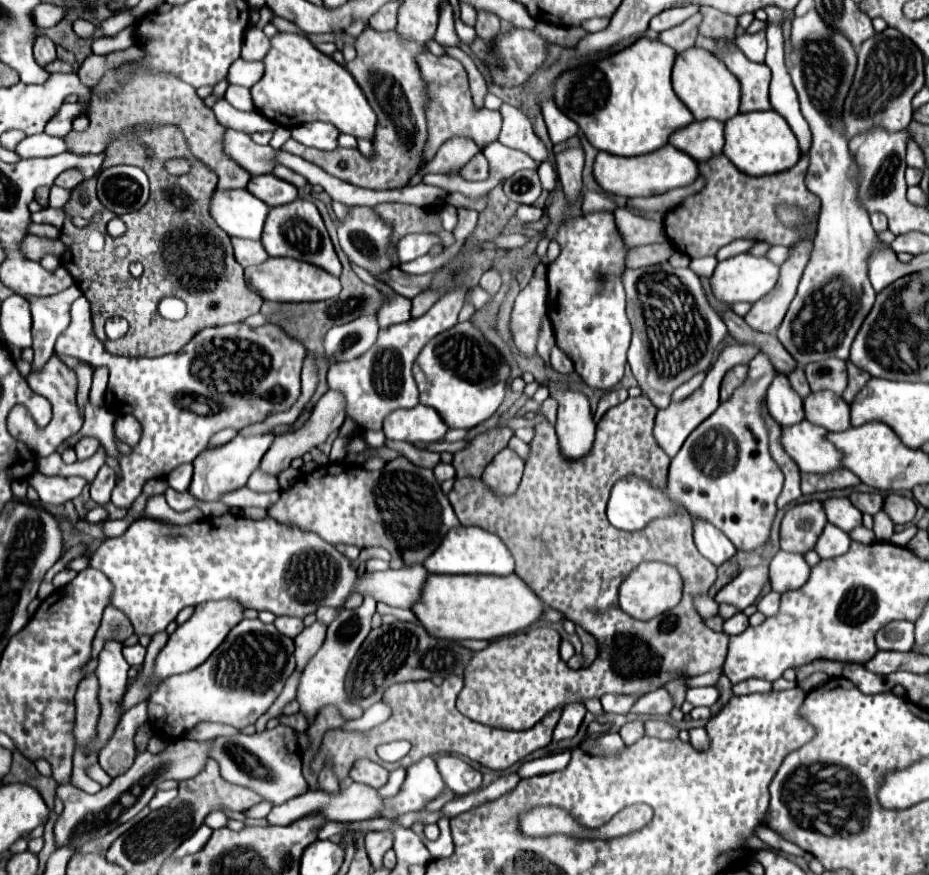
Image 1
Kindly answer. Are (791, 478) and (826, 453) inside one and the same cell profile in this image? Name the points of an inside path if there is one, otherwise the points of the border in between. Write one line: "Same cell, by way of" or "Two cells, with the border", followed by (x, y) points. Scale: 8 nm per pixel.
Two cells, with the border (781, 426), (780, 444), (782, 445), (784, 452), (788, 454), (788, 456), (792, 458), (792, 460), (798, 465), (798, 468), (801, 470), (801, 472)

